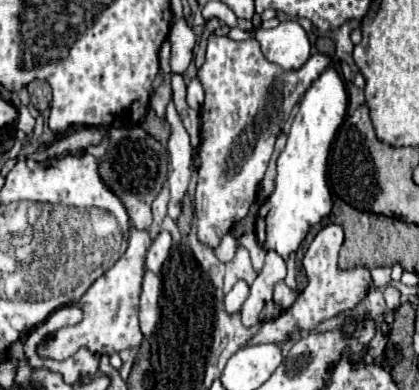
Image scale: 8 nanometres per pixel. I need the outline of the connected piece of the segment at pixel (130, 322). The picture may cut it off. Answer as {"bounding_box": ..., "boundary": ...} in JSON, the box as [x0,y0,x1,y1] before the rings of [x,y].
{"bounding_box":[38,227,150,361],"boundary":[[[130,227],[126,253],[116,261],[112,269],[108,269],[102,277],[98,277],[84,293],[92,297],[82,297],[80,307],[84,311],[84,321],[80,325],[62,327],[54,331],[50,337],[46,337],[38,345],[38,355],[42,355],[42,359],[64,361],[70,355],[74,355],[80,347],[88,347],[92,353],[98,355],[104,353],[110,355],[112,351],[122,351],[126,347],[140,345],[142,331],[138,327],[138,297],[142,289],[142,269],[144,269],[144,257],[148,247],[150,247],[148,231],[138,231],[136,227]]]}

